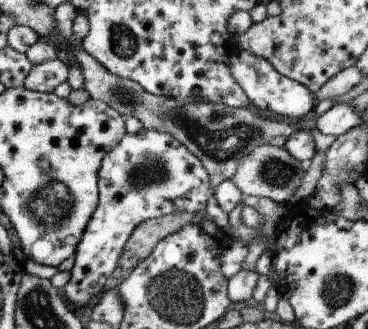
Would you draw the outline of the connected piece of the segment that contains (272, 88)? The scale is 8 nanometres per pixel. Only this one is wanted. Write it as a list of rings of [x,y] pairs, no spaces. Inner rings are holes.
[[[241,49],[230,57],[232,75],[243,86],[252,103],[260,109],[269,109],[272,113],[287,117],[289,120],[304,118],[304,115],[315,105],[316,101],[312,92],[297,81],[288,79],[278,73],[268,60],[258,57],[248,50]]]

